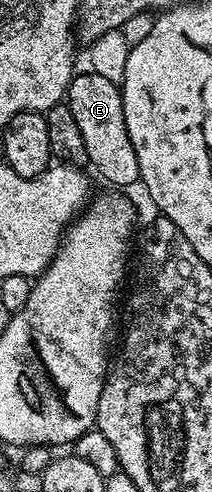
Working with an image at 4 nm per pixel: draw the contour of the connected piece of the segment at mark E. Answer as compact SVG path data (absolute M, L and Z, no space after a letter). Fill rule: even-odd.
M91 71L77 72L68 84L66 104L82 131L83 141L86 142L88 165L96 168L97 175L102 180L109 181L112 187L135 186L140 180L138 155L134 155L134 143L130 143L130 135L126 131L120 86Z

